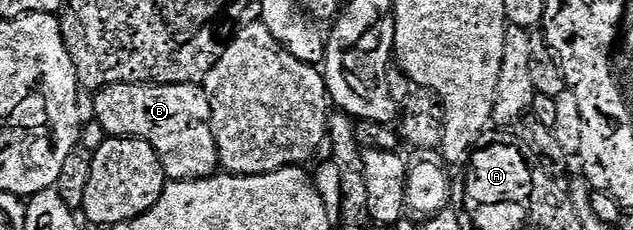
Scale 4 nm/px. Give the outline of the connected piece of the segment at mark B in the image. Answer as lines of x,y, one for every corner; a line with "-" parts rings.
134,83
131,85
107,85
96,90
92,116
102,125
110,137
135,137
145,141
157,152
161,169
169,181
200,181
214,176
218,168
217,144
213,130
207,120
209,103
204,92
197,85
151,85

